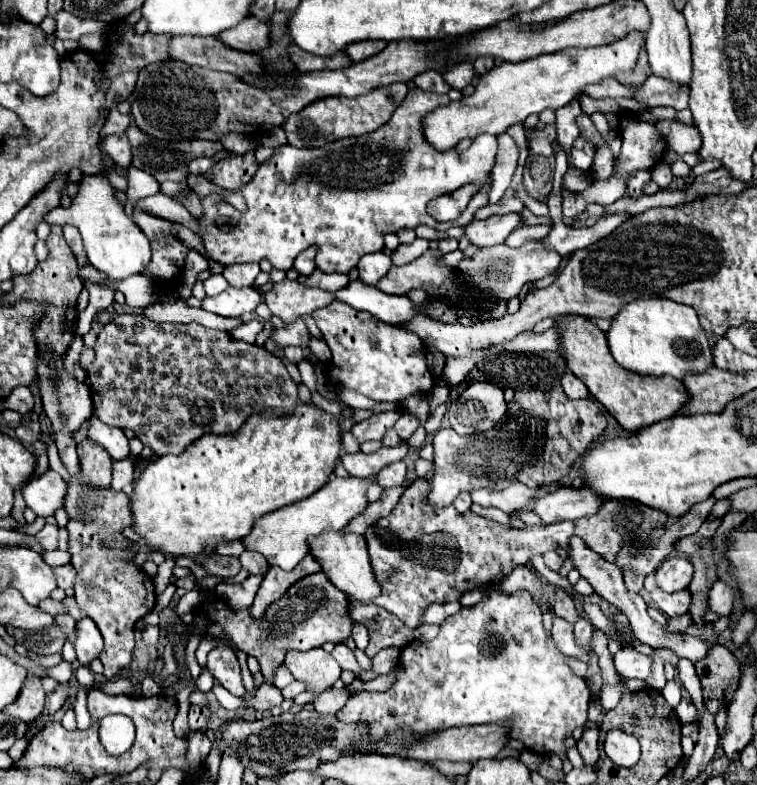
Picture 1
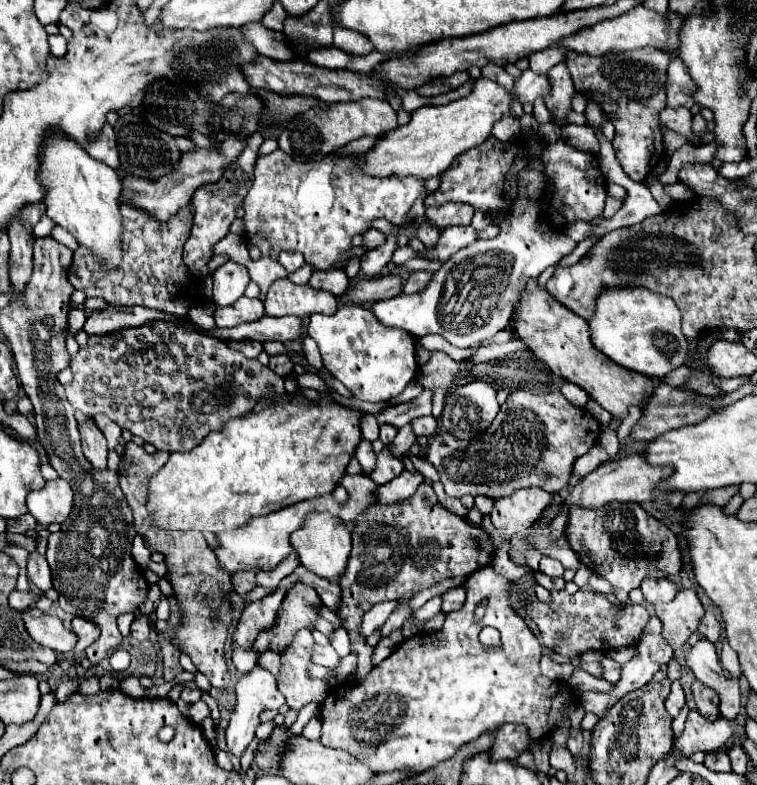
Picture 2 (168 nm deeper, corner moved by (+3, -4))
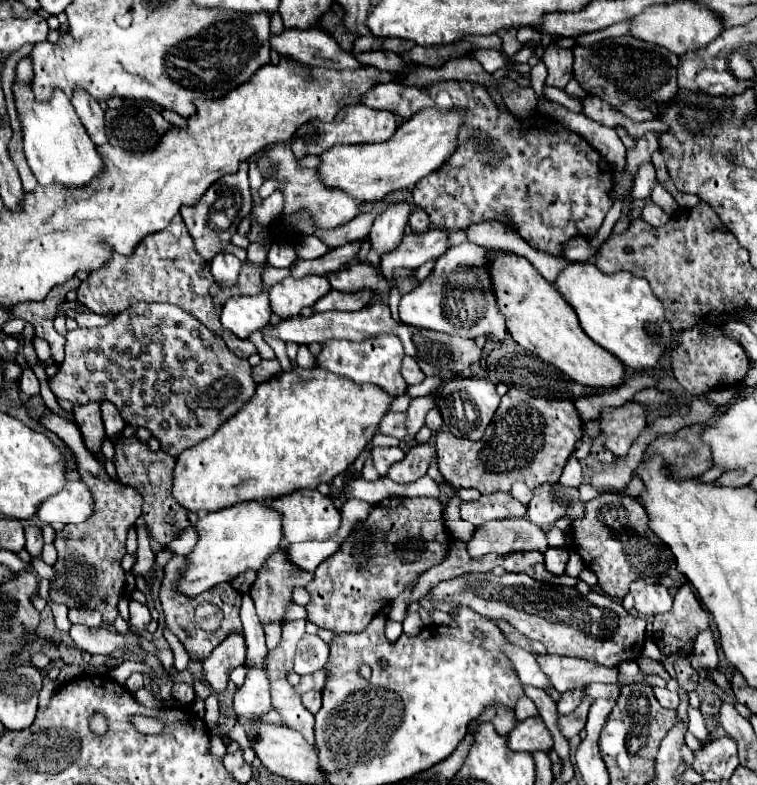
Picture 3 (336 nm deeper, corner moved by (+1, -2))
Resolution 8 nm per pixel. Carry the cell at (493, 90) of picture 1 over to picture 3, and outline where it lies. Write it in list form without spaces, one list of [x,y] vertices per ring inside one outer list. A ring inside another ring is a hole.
[[[433,108],[419,110],[407,122],[403,122],[387,142],[339,144],[323,152],[321,166],[317,168],[319,176],[323,178],[325,186],[341,188],[353,198],[367,200],[367,202],[381,200],[389,192],[395,192],[401,188],[411,188],[431,172],[439,170],[447,162],[451,152],[455,152],[459,128],[465,116],[467,116],[467,110],[463,108],[449,110],[449,112],[439,112]]]

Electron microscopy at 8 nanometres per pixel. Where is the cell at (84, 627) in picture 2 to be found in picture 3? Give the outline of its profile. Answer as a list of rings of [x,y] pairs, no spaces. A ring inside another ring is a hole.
[[[71,608],[69,610],[69,620],[73,624],[85,624],[89,628],[99,628],[101,626],[101,616],[99,616],[99,612],[93,612],[93,610],[77,610],[77,608]]]

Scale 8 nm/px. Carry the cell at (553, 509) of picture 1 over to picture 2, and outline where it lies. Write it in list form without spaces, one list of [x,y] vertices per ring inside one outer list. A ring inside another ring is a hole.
[[[631,454],[619,460],[607,460],[591,474],[587,474],[571,492],[563,514],[569,512],[571,506],[603,506],[607,502],[649,502],[653,498],[653,488],[673,474],[673,466],[653,466],[645,462],[645,454]]]

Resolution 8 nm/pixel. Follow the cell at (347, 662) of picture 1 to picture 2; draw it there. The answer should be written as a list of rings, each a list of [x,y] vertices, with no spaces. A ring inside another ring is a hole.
[[[315,644],[315,646],[313,646],[313,654],[311,654],[311,662],[313,662],[313,664],[327,666],[327,668],[335,668],[337,662],[339,662],[339,656],[337,656],[337,652],[333,650],[331,644],[325,644],[325,646]]]

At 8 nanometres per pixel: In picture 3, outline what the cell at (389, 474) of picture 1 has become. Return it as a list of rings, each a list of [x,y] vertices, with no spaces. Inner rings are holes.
[[[373,448],[373,462],[379,472],[379,476],[385,476],[391,464],[403,460],[403,450],[401,448]]]

